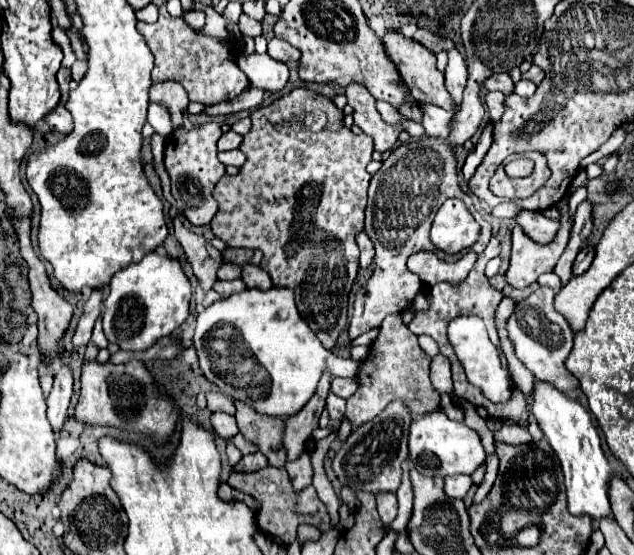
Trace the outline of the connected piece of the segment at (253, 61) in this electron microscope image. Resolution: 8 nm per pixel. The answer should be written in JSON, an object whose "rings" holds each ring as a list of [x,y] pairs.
{"rings":[[[240,53],[240,59],[236,59],[236,63],[240,63],[240,69],[248,77],[250,85],[256,89],[276,93],[288,81],[288,67],[284,63],[272,59],[270,55]]]}

